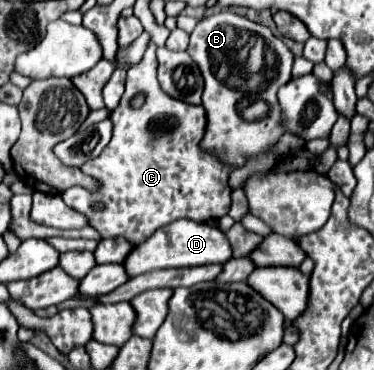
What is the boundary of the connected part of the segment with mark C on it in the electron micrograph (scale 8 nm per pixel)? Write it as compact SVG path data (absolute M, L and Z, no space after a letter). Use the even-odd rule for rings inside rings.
M149 43L141 63L131 67L127 71L127 85L125 93L121 97L121 103L117 109L111 113L113 121L113 139L105 147L105 151L85 163L81 171L89 177L93 177L99 183L97 191L89 191L85 187L69 187L61 197L67 207L75 209L77 213L85 215L89 225L101 235L101 239L111 239L111 237L125 237L131 243L143 243L149 239L157 229L169 225L171 221L177 221L181 217L193 219L193 221L211 221L227 215L231 207L231 187L229 187L229 175L231 175L231 165L223 163L217 155L211 151L201 149L201 139L207 129L207 117L205 117L205 107L203 105L187 105L183 101L177 101L169 97L157 83L157 59L155 59L155 43ZM143 93L145 103L135 109L131 107L131 99L135 95ZM93 203L103 203L103 211L93 211Z

